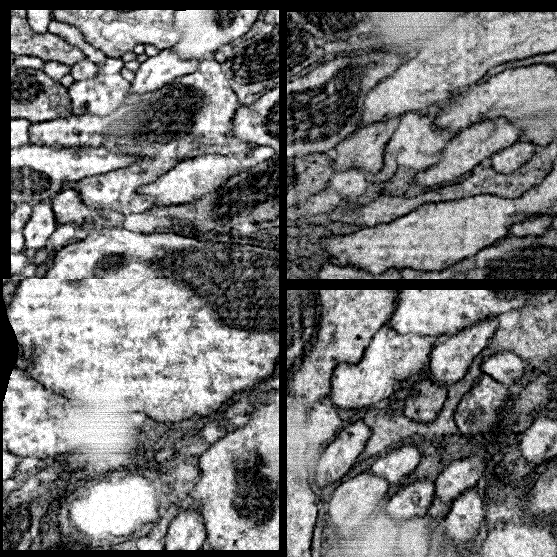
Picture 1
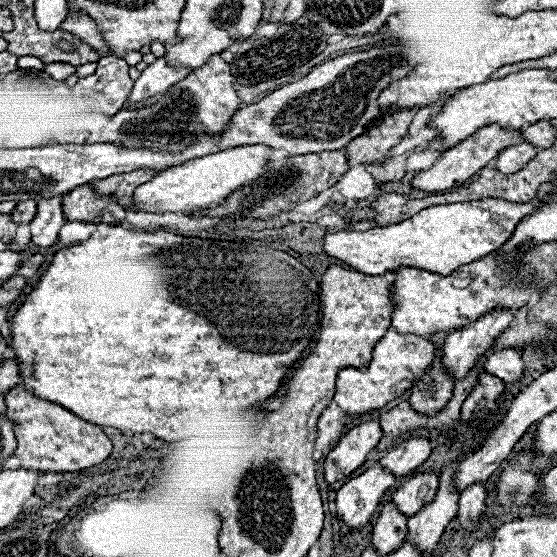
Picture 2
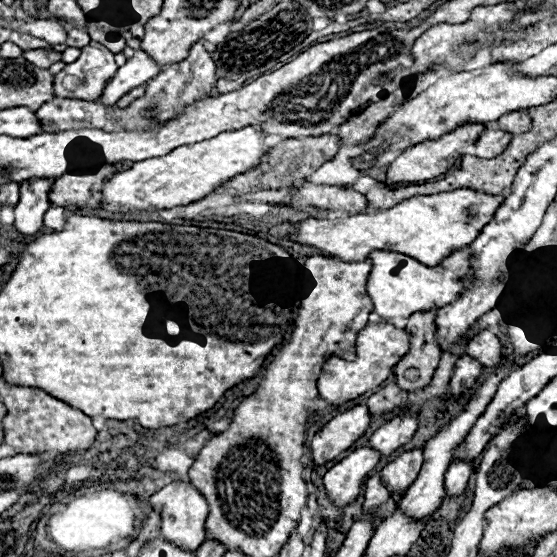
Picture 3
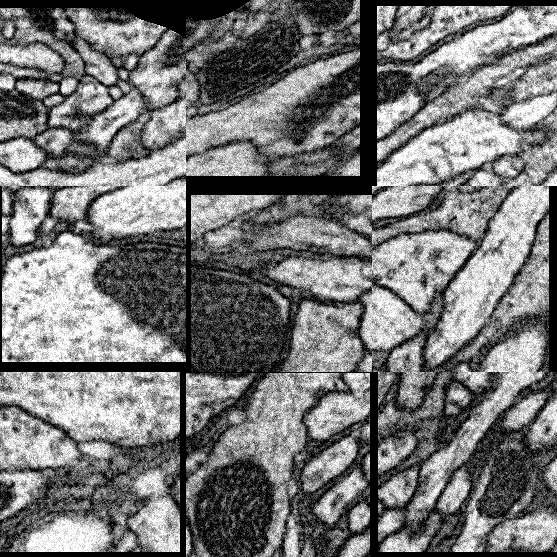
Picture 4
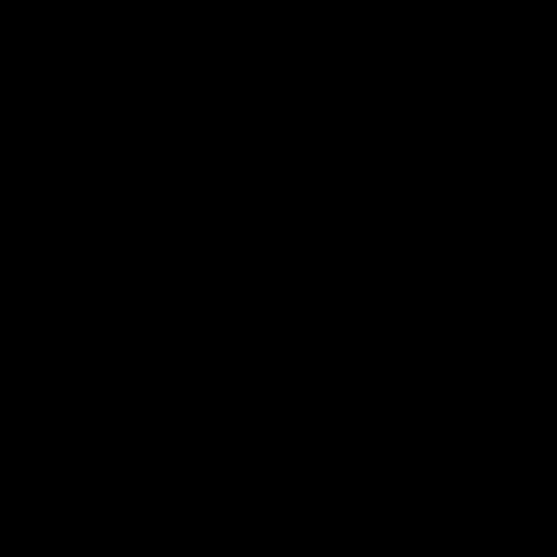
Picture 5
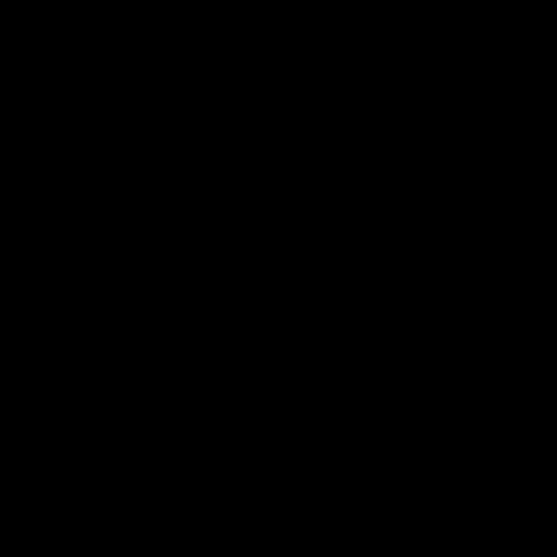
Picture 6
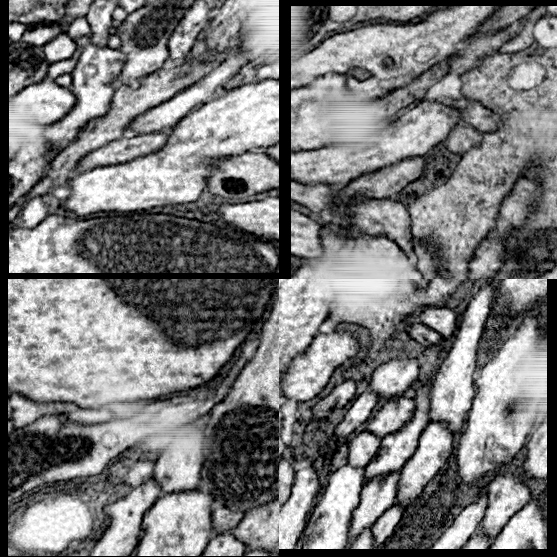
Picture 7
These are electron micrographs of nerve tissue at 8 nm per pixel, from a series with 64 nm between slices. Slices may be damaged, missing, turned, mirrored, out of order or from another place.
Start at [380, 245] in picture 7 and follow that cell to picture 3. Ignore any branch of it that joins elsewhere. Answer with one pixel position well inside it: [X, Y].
[399, 286]

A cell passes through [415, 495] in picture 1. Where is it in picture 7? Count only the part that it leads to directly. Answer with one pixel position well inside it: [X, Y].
[399, 409]

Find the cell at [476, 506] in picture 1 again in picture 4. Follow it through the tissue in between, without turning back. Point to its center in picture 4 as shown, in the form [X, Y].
[458, 490]

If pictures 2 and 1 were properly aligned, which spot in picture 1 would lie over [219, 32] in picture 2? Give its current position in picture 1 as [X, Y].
[212, 30]

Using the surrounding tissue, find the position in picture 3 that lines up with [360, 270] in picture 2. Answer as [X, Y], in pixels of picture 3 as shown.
[344, 258]

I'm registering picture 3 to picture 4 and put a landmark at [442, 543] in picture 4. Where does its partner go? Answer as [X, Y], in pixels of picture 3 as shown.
[451, 513]

